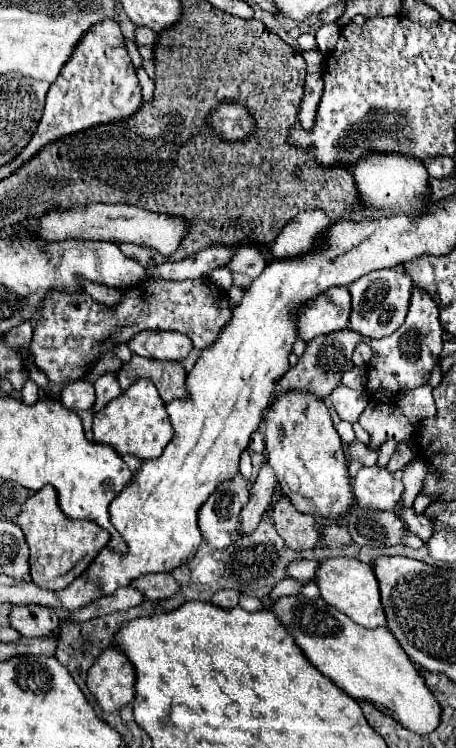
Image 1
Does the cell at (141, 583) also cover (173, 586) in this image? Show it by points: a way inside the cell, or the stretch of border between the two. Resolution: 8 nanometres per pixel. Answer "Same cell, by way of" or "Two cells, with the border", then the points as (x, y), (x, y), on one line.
Same cell, by way of (157, 580)

